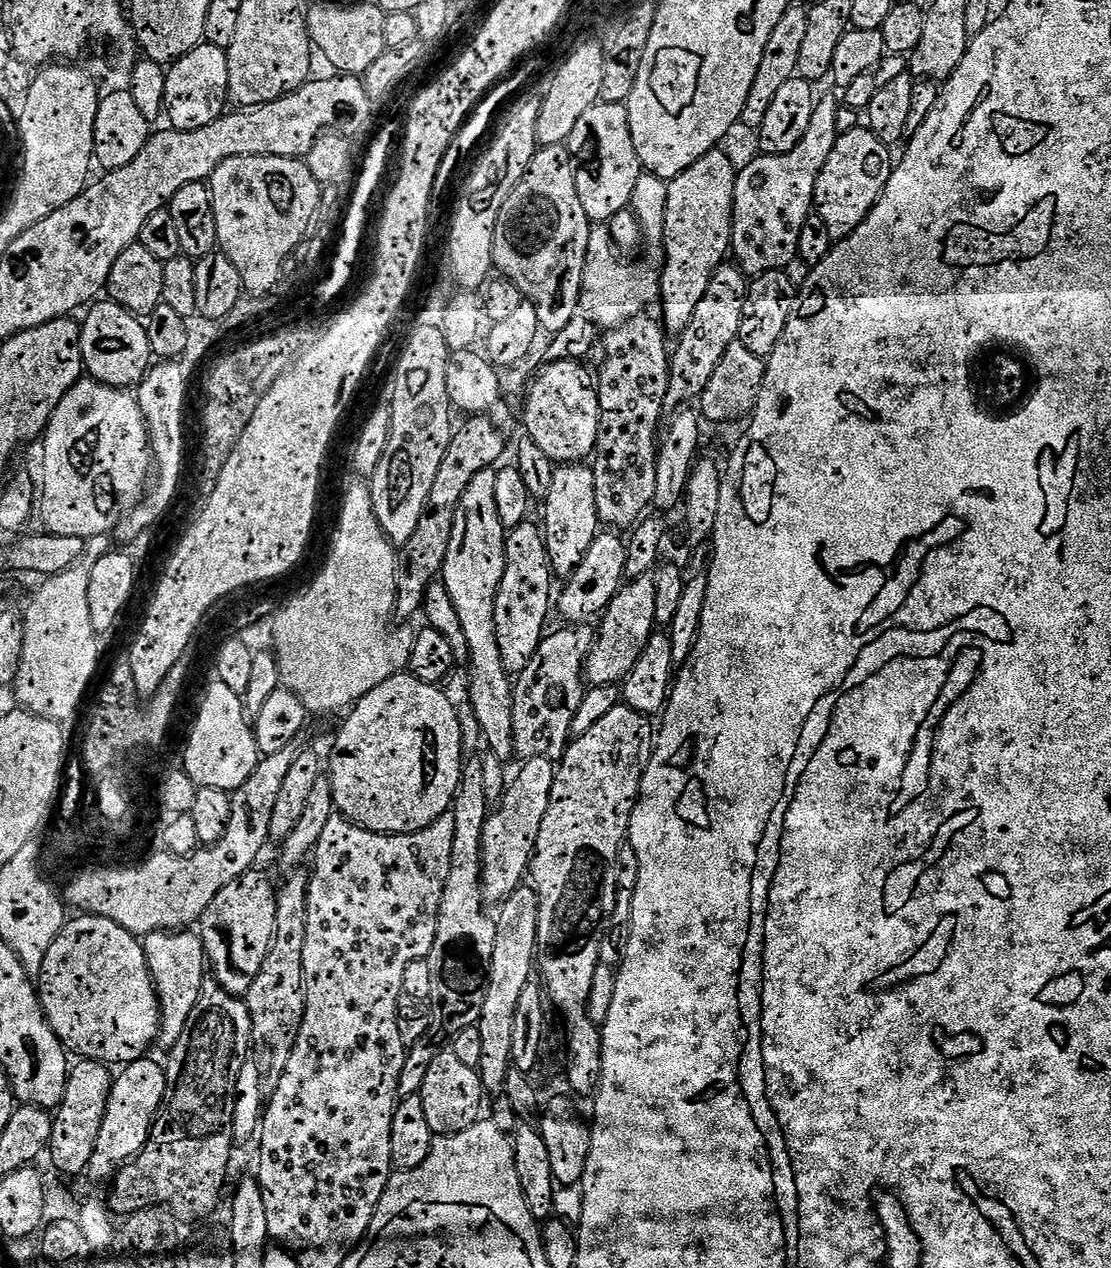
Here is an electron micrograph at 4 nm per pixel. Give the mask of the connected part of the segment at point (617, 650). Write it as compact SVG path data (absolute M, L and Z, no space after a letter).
M652 578L633 579L621 587L619 594L608 603L602 613L602 621L598 626L596 641L588 655L586 665L586 680L589 685L619 685L624 682L634 670L639 656L646 650L647 642L657 627L656 622L656 582Z

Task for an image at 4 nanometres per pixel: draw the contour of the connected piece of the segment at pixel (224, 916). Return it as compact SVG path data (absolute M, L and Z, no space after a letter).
M247 872L223 888L198 921L198 933L204 942L211 975L216 975L220 983L217 985L232 996L247 997L254 978L258 978L262 970L262 962L266 962L268 951L272 949L277 891L277 885L272 885L266 873Z

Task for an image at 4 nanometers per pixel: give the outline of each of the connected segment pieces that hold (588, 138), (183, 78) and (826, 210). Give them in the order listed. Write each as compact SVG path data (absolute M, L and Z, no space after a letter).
M603 102L590 106L578 126L574 126L574 134L570 134L566 147L574 157L582 210L586 210L593 222L611 222L631 205L634 186L642 173L638 150L634 150L634 138L630 134L627 107Z
M203 41L167 69L164 107L171 129L198 130L222 116L228 104L229 60L227 49Z
M867 126L841 131L826 166L818 174L815 215L820 216L834 238L843 238L864 224L870 210L880 200L894 167L893 149L883 144Z

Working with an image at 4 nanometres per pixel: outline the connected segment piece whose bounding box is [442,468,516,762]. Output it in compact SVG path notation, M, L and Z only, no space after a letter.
M492 468L482 470L482 474L474 474L474 482L466 486L466 494L462 494L462 502L454 518L454 530L450 538L450 550L446 554L446 562L442 573L442 582L446 590L450 590L450 598L458 610L460 625L463 626L463 641L468 642L471 653L472 685L468 688L468 696L472 699L472 712L476 715L476 724L489 744L491 755L508 762L516 751L514 744L514 706L512 705L513 681L510 673L502 666L502 650L498 650L498 634L494 626L494 606L498 598L498 586L502 582L502 574L506 570L506 529L499 517L498 504L495 502L496 472Z

